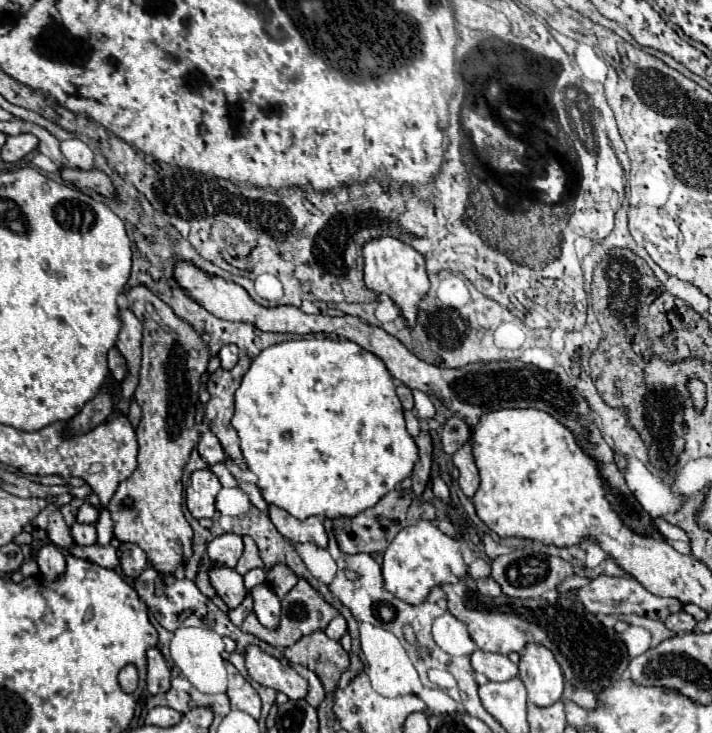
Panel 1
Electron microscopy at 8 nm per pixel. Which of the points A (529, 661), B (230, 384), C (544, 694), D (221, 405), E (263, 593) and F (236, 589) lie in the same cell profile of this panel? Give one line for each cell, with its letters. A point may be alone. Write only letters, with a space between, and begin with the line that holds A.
A C
B D
E
F

